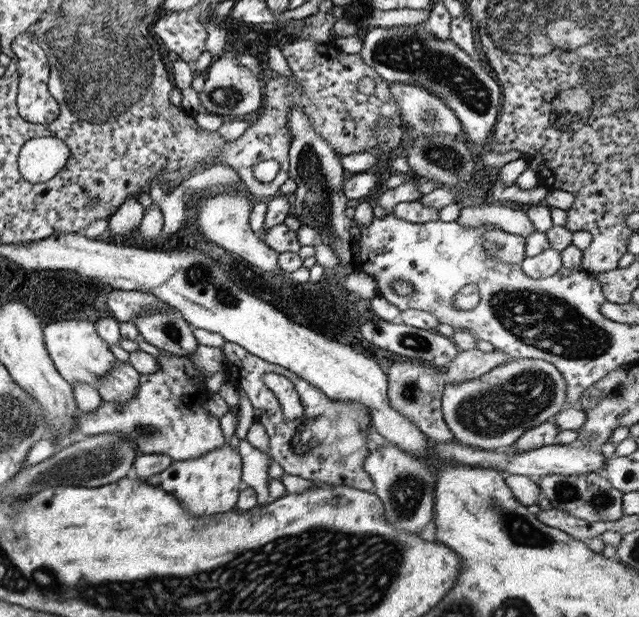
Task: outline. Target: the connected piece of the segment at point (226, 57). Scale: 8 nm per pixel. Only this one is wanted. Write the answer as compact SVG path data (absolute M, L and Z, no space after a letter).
M228 49L209 64L205 72L203 90L198 94L199 104L204 113L235 119L257 113L261 108L261 83L251 75L249 69L238 64L237 55Z

